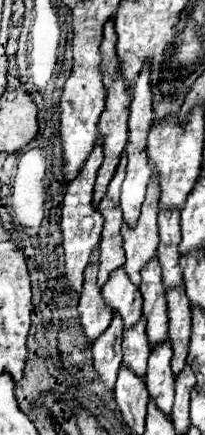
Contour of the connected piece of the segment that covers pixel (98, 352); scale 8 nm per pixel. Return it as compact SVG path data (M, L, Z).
M114 313L110 327L100 333L92 345L94 369L106 387L112 387L122 363L122 317Z

